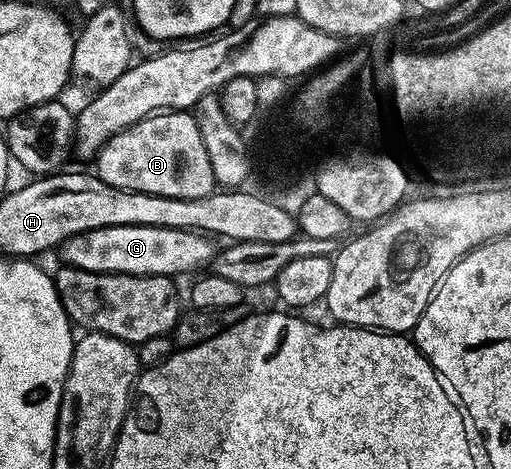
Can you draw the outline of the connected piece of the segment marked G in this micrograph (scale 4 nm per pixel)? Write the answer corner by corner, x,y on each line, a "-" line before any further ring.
109,226
81,232
63,241
61,253
68,265
94,272
116,272
130,276
169,276
206,269
215,258
217,244
210,235
157,226

